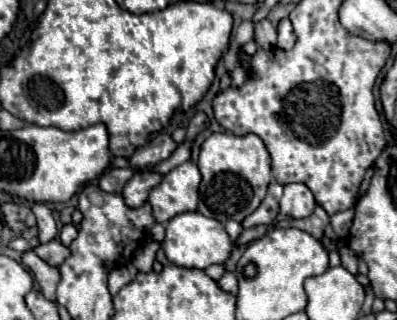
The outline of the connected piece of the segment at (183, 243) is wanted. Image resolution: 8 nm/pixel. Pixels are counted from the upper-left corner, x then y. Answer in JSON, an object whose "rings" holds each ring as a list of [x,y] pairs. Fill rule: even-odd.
{"rings":[[[182,212],[168,222],[162,248],[166,252],[166,258],[176,266],[208,268],[212,264],[224,264],[228,260],[232,252],[232,240],[218,220],[206,218],[200,212]]]}

